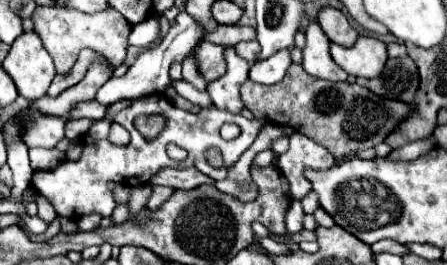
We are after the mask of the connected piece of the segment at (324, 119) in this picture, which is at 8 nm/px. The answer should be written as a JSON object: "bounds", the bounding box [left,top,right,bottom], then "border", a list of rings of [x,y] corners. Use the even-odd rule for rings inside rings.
{"bounds":[240,63,410,159],"border":[[[292,63],[286,77],[270,87],[250,85],[248,79],[240,87],[240,95],[242,103],[254,113],[254,117],[264,117],[276,125],[294,127],[310,139],[316,139],[316,143],[326,147],[336,159],[368,147],[376,147],[410,113],[406,103],[378,97],[356,83],[332,83],[312,77],[298,63]]]}

